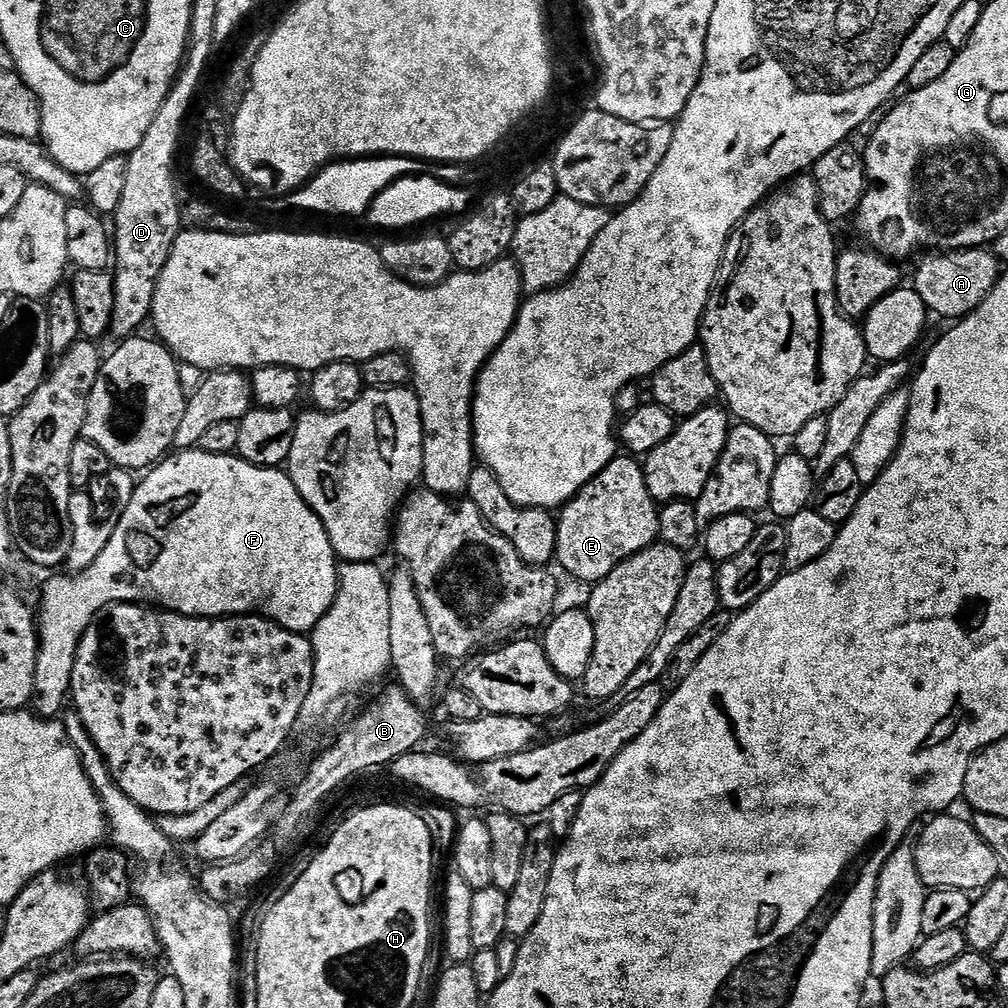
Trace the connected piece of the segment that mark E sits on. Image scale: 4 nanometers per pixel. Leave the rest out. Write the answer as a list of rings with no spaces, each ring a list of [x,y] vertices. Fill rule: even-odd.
[[[620,454],[559,509],[555,559],[574,579],[595,586],[622,561],[657,543],[659,534],[658,504],[646,490],[641,461]]]

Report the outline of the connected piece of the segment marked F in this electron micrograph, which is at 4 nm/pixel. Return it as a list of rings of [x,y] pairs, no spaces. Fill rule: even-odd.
[[[180,450],[175,454],[169,455],[167,458],[160,461],[147,473],[148,476],[143,481],[142,479],[137,483],[134,494],[130,498],[130,506],[126,506],[126,510],[122,514],[122,518],[118,522],[118,526],[114,530],[114,534],[110,538],[110,542],[106,542],[106,550],[102,550],[102,554],[98,554],[94,558],[94,562],[84,572],[74,572],[71,574],[63,574],[64,576],[56,576],[60,574],[52,574],[48,581],[44,584],[44,597],[40,600],[40,612],[38,608],[38,651],[36,653],[36,695],[34,697],[34,711],[37,716],[43,716],[45,718],[56,718],[65,711],[64,703],[67,705],[70,700],[70,693],[72,690],[72,675],[74,674],[74,662],[76,661],[76,655],[78,654],[78,646],[80,640],[86,634],[86,630],[90,626],[92,619],[96,617],[100,611],[106,606],[111,604],[138,604],[141,603],[145,606],[159,606],[169,612],[180,612],[183,616],[247,616],[249,614],[259,613],[261,610],[263,615],[267,616],[269,620],[273,620],[276,624],[281,624],[287,632],[295,632],[297,634],[311,633],[312,629],[318,626],[318,622],[326,614],[326,610],[330,610],[330,606],[334,602],[336,597],[336,590],[340,582],[340,573],[338,571],[338,557],[336,551],[332,548],[330,538],[326,534],[326,526],[322,526],[322,522],[318,518],[318,514],[312,507],[306,503],[302,498],[302,494],[298,494],[298,490],[294,486],[294,482],[289,478],[287,471],[280,468],[259,468],[254,466],[250,462],[241,460],[239,455],[233,454],[231,456],[219,456],[218,454],[206,454],[199,450]]]

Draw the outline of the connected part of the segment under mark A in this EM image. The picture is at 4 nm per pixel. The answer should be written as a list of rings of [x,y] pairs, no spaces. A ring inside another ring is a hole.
[[[984,246],[925,256],[928,257],[916,268],[916,293],[933,317],[945,316],[948,322],[955,322],[970,315],[991,294],[1002,275],[1001,261]]]

